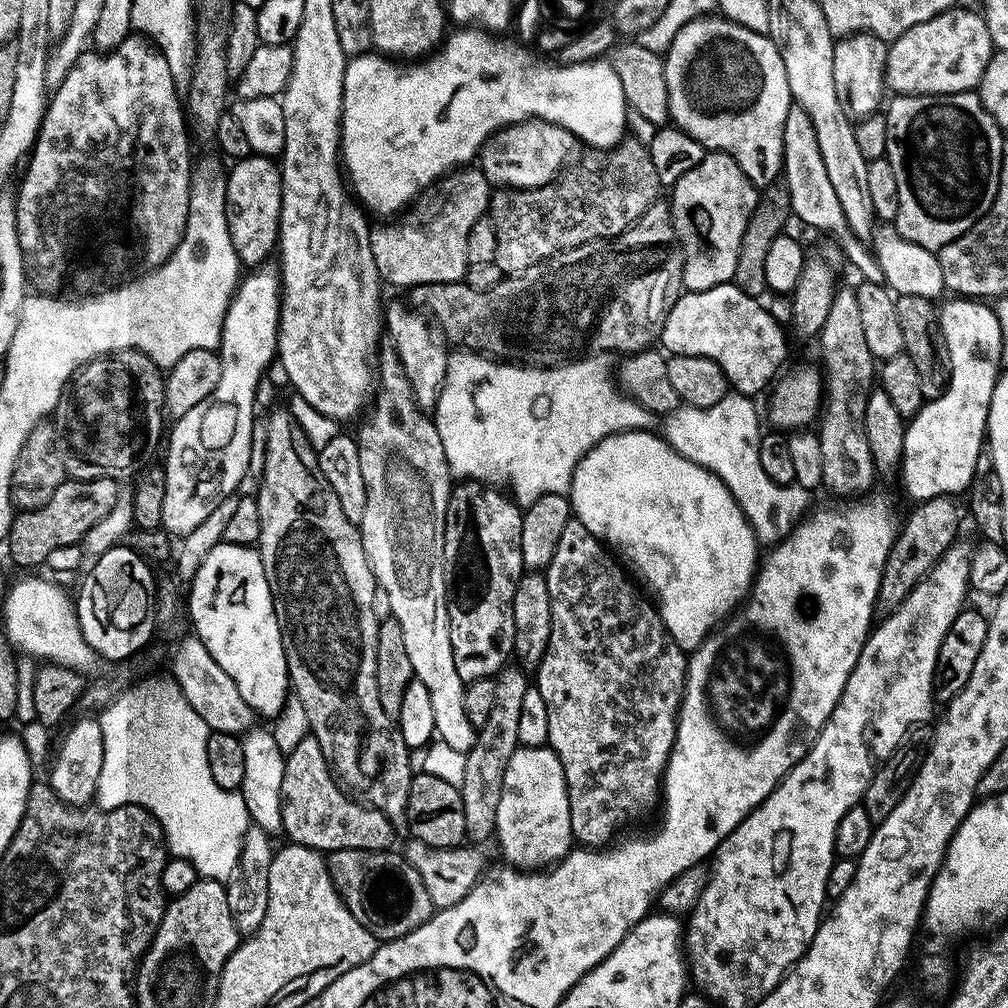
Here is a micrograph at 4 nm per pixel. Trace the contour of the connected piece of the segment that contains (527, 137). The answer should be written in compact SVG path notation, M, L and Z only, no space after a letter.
M529 118L501 128L480 148L478 167L489 185L500 188L541 188L556 179L569 163L568 155L578 141L562 126Z

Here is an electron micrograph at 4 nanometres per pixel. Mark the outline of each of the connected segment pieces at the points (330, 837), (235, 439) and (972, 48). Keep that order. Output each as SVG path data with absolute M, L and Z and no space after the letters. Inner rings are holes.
M311 735L302 738L292 752L287 753L282 774L282 794L280 795L280 813L282 814L282 832L294 844L314 848L321 854L338 850L382 851L391 849L394 826L376 808L365 806L359 799L353 798L338 783L329 763L324 759L322 746Z
M227 348L219 349L220 361L226 362L226 372L222 372L222 386L214 386L214 394L190 414L182 418L182 422L172 432L172 437L167 437L166 448L168 444L168 464L163 465L164 477L166 478L166 502L162 502L162 528L171 533L173 537L183 538L194 526L199 526L201 522L206 522L210 510L218 506L226 497L233 495L240 488L242 478L248 473L248 463L252 453L254 437L252 437L252 427L254 426L254 410L257 407L256 388L259 382L252 380L252 350L245 348ZM222 404L238 406L242 412L244 420L236 420L236 408L222 408Z
M957 6L906 30L888 44L884 67L885 85L902 96L945 96L951 92L979 89L994 45L990 30L979 11Z

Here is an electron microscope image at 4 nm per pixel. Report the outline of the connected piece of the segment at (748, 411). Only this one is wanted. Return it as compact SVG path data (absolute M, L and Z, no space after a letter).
M729 394L709 408L681 406L668 413L663 421L662 436L679 456L685 456L690 462L714 473L744 511L757 541L761 545L775 546L805 519L810 492L795 482L775 484L766 478L766 470L762 470L762 462L758 462L762 416L756 413L752 403L747 396Z

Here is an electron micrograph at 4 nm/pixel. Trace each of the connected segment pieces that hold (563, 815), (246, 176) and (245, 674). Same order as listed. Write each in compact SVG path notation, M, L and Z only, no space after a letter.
M517 747L510 758L502 778L502 798L498 798L498 818L496 819L495 843L500 843L509 865L517 870L544 870L555 865L568 855L574 844L572 823L570 822L570 802L568 787L562 770L562 762L551 747Z
M255 154L237 160L227 169L228 185L224 195L224 213L234 242L236 257L241 265L260 266L268 255L273 255L280 235L282 210L282 182L280 168L275 159Z
M221 542L206 554L190 588L195 635L210 650L214 662L234 678L238 694L246 698L253 713L279 716L290 699L288 663L259 551L246 544Z

